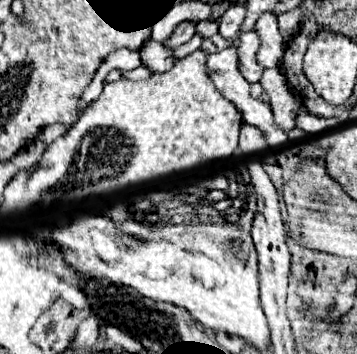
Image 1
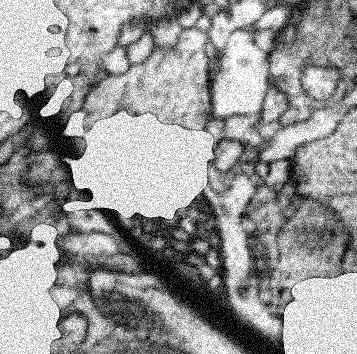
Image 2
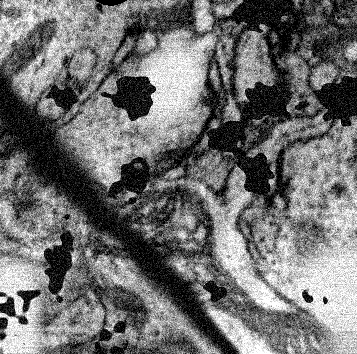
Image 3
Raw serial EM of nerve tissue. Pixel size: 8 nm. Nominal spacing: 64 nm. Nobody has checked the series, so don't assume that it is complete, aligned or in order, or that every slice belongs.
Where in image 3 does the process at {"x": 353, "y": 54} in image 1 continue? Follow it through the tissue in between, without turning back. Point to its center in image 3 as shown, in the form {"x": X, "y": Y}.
{"x": 322, "y": 77}

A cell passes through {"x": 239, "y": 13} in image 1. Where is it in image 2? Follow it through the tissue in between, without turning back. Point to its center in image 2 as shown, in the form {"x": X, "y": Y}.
{"x": 241, "y": 15}

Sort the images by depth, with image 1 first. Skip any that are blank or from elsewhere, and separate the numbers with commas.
1, 2, 3

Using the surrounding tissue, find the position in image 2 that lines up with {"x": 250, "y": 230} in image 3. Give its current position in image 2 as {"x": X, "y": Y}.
{"x": 256, "y": 225}

